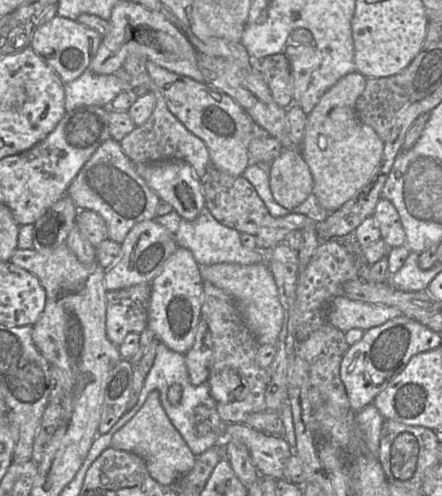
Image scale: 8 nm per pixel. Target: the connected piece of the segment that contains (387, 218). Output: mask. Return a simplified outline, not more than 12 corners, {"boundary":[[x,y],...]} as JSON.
{"boundary":[[380,199],[372,217],[390,247],[405,245],[399,213]]}

